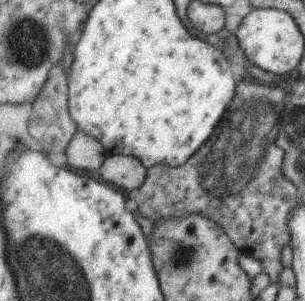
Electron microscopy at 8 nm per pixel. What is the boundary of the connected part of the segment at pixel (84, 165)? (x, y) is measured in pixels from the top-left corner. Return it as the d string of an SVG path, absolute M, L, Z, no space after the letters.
M81 130L73 136L66 152L71 169L93 176L98 176L98 171L108 156L96 137Z

